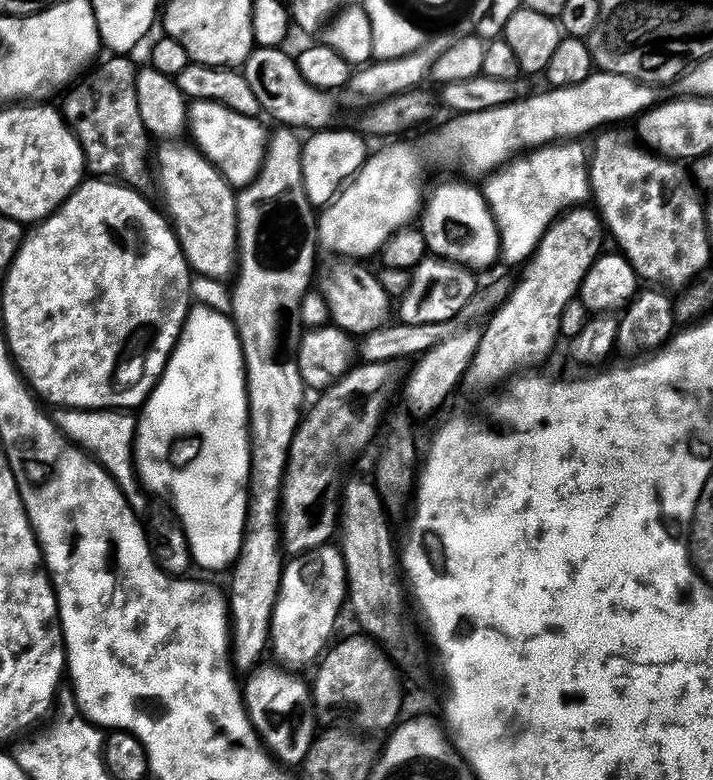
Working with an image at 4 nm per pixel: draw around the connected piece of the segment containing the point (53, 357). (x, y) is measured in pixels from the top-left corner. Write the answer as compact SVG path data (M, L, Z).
M92 178L81 183L70 199L43 221L33 236L31 233L25 239L3 281L3 335L24 380L50 403L85 410L136 410L145 403L146 397L136 392L112 396L108 376L112 376L112 360L116 360L124 336L136 324L144 324L144 320L156 324L164 316L160 308L168 304L168 292L176 292L176 324L184 324L188 319L188 287L194 276L171 223L161 216L152 209L148 198L135 189L104 178Z

